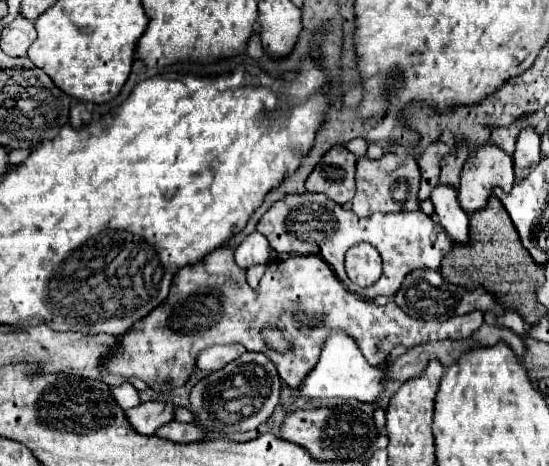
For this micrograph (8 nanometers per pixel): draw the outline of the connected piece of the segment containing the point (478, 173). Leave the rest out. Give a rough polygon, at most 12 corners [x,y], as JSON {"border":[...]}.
{"border":[[491,142],[461,170],[459,202],[475,212],[511,190],[513,158]]}

